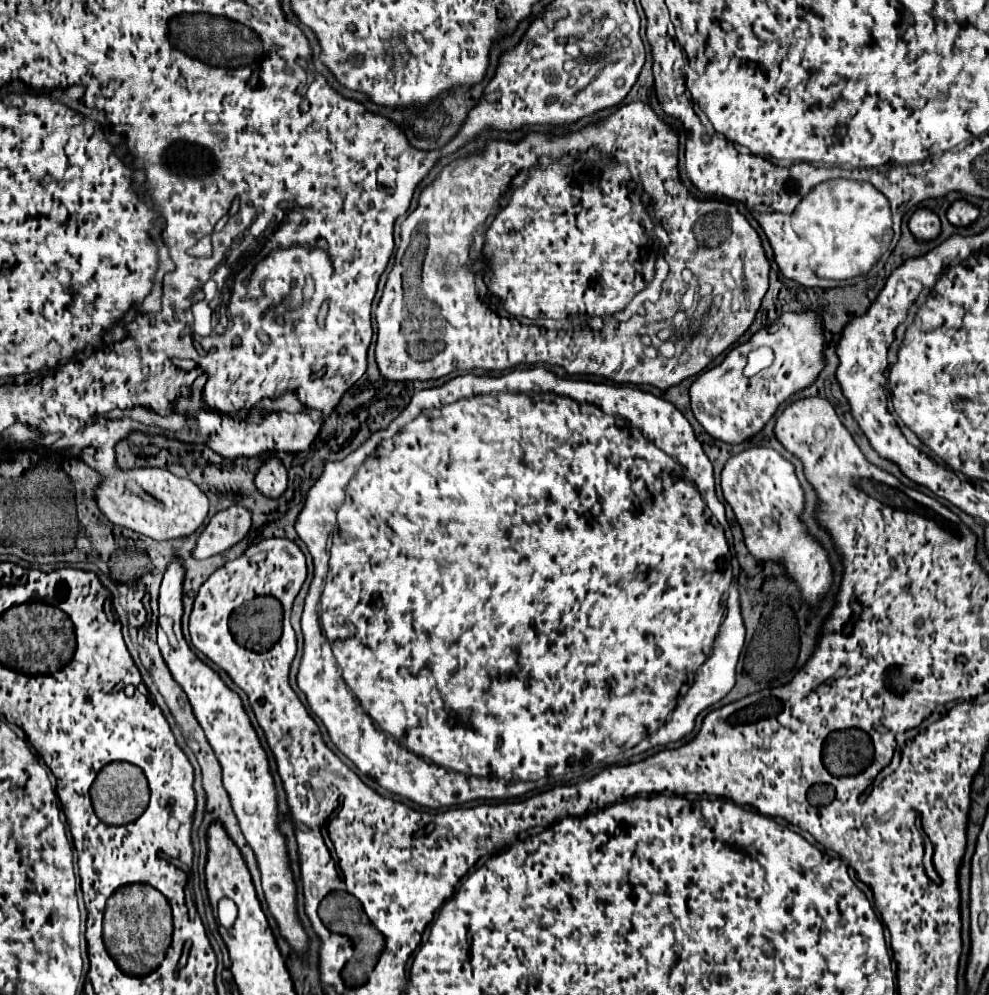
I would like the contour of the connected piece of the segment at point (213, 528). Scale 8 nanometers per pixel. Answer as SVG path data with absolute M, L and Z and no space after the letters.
M231 505L211 517L201 531L191 555L195 559L207 559L231 549L239 543L251 527L251 513L245 507Z

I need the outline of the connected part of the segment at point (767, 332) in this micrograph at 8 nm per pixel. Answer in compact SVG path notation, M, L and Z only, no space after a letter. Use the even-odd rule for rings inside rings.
M785 313L769 327L759 329L747 343L733 347L725 359L701 373L691 385L691 411L703 429L725 443L743 443L745 439L757 435L771 415L777 411L779 403L787 401L793 393L799 393L811 385L823 369L823 325L815 313ZM753 345L769 345L773 349L773 365L763 369L753 377L743 375L747 363L747 353Z

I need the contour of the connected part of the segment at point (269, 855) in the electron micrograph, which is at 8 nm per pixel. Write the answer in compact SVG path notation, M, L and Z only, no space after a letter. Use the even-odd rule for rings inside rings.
M171 561L167 567L167 573L161 583L161 593L159 593L159 649L161 655L171 669L173 679L183 687L183 691L189 697L189 703L193 707L193 713L203 727L209 745L215 751L215 757L223 769L223 787L227 789L231 797L231 807L239 819L241 831L255 851L257 865L261 871L261 885L265 893L267 907L271 915L277 921L281 937L291 945L291 949L307 961L307 951L309 951L309 937L297 917L297 887L293 881L293 871L289 863L289 851L287 851L287 841L285 835L279 831L277 823L277 789L275 781L269 769L269 759L267 753L257 737L255 727L251 725L249 715L245 713L241 697L231 691L223 679L207 667L187 645L183 633L181 633L181 615L183 615L183 575L185 569L181 567L179 561Z

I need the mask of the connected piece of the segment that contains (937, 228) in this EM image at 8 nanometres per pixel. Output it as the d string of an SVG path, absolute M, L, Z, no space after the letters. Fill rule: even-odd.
M917 209L909 219L909 229L919 241L929 241L941 233L941 223L931 209Z

